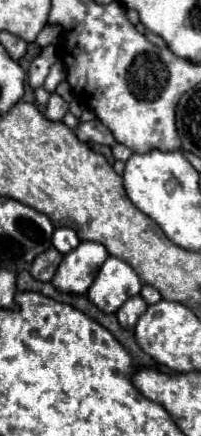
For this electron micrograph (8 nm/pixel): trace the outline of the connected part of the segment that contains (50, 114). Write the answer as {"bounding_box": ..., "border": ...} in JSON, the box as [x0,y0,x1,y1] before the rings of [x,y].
{"bounding_box":[45,102,69,120],"border":[[[49,102],[45,116],[47,116],[49,120],[61,120],[67,110],[69,110],[69,104],[67,104],[67,102]]]}

